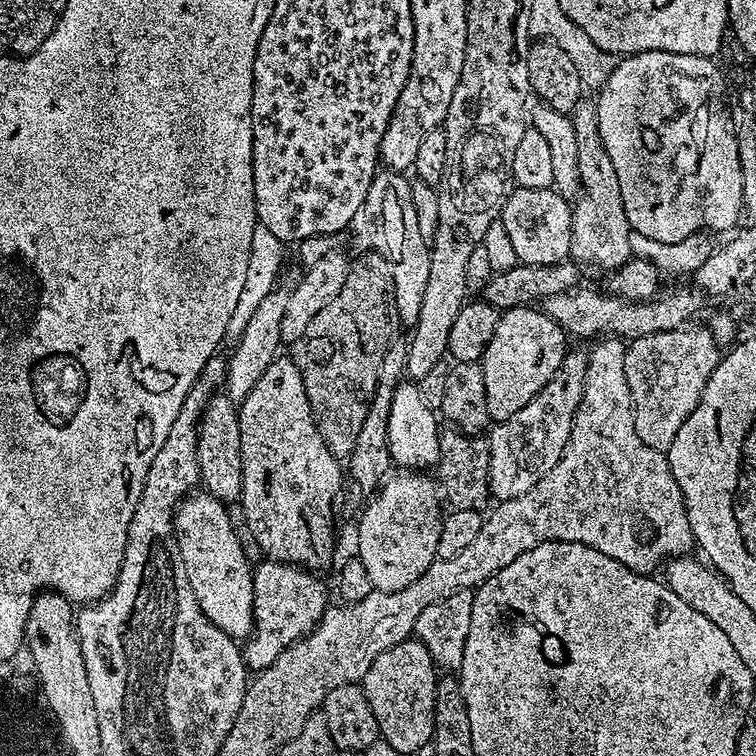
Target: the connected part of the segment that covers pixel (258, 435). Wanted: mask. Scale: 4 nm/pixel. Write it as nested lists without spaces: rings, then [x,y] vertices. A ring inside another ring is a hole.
[[[277,358],[273,360],[271,366],[266,370],[266,374],[262,374],[262,378],[258,378],[258,383],[254,386],[254,390],[250,390],[250,394],[246,394],[246,398],[243,402],[238,406],[238,415],[240,418],[240,453],[242,454],[242,505],[244,504],[244,520],[248,523],[248,528],[252,531],[252,536],[256,539],[256,544],[261,548],[264,552],[269,552],[271,559],[273,561],[279,562],[284,566],[295,566],[300,570],[307,570],[312,574],[319,574],[318,572],[322,571],[323,568],[328,568],[332,564],[332,555],[336,552],[336,532],[338,536],[338,528],[335,528],[332,525],[332,511],[336,508],[336,495],[340,492],[340,476],[342,480],[342,464],[337,457],[332,456],[330,454],[330,450],[326,446],[326,442],[321,438],[320,432],[316,428],[316,417],[312,414],[312,407],[310,406],[310,402],[306,398],[306,390],[302,386],[302,374],[298,374],[298,368],[294,366],[294,362],[291,358]]]

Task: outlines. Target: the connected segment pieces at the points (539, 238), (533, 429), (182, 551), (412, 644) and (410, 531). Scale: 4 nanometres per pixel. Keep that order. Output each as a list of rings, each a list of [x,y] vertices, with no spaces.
[[[516,188],[506,202],[502,219],[521,265],[558,264],[569,259],[572,251],[572,208],[569,201],[563,200],[552,188],[542,190]]]
[[[565,351],[564,360],[552,381],[537,396],[530,398],[518,414],[491,425],[486,436],[488,490],[497,501],[516,500],[526,495],[543,476],[554,470],[554,466],[558,466],[568,445],[576,411],[582,402],[585,367],[583,351]]]
[[[198,494],[193,498],[185,499],[176,510],[174,547],[186,570],[190,590],[194,590],[194,598],[204,617],[219,632],[224,632],[236,642],[244,642],[251,636],[254,627],[252,622],[252,574],[254,568],[251,563],[248,565],[248,560],[244,557],[244,548],[240,545],[235,530],[232,529],[232,520],[228,517],[228,512],[229,509],[225,505],[207,494]]]
[[[414,638],[394,645],[370,662],[362,681],[366,702],[370,702],[379,739],[396,753],[414,754],[433,737],[437,679],[438,670],[430,654]]]
[[[416,478],[387,479],[358,519],[356,556],[366,568],[375,591],[403,591],[416,583],[437,559],[443,517],[427,492],[425,484]]]

